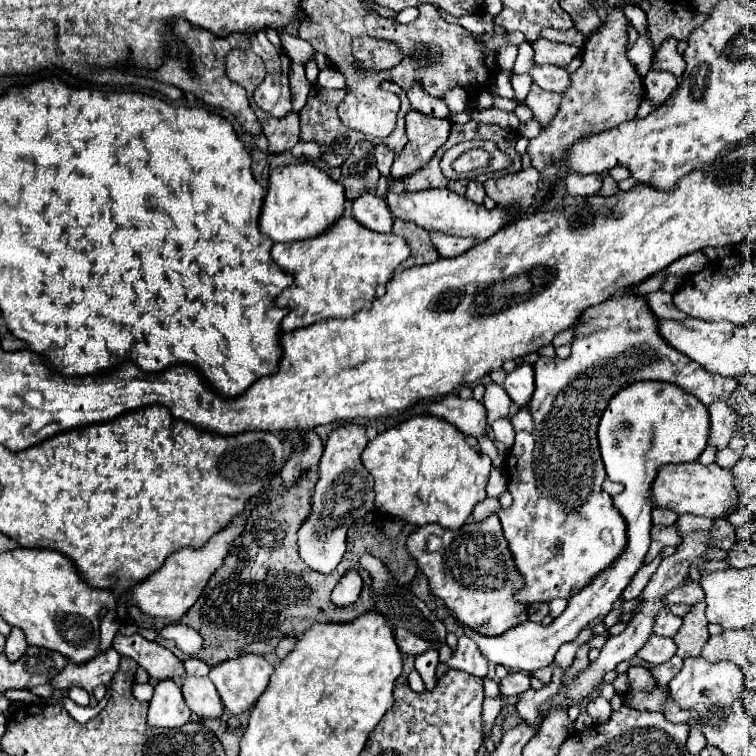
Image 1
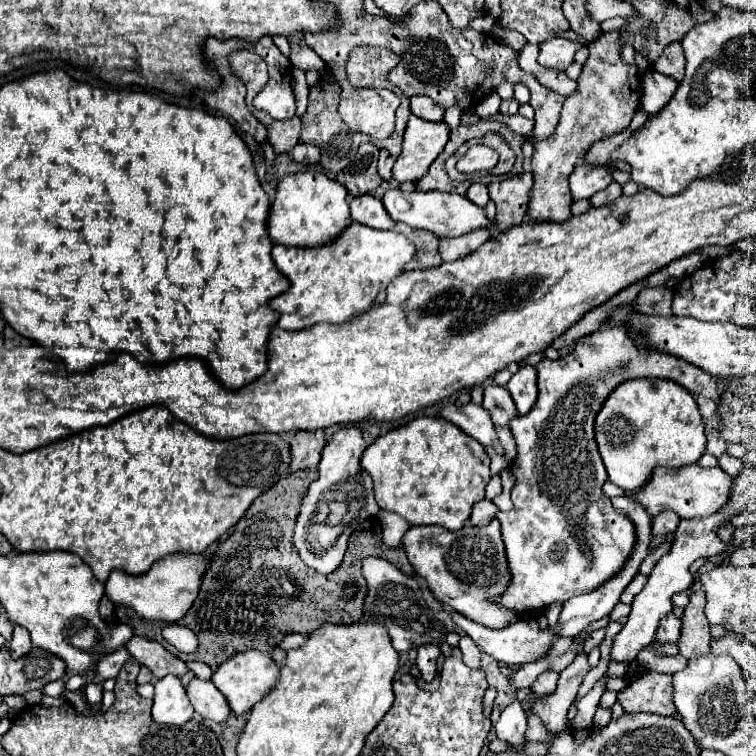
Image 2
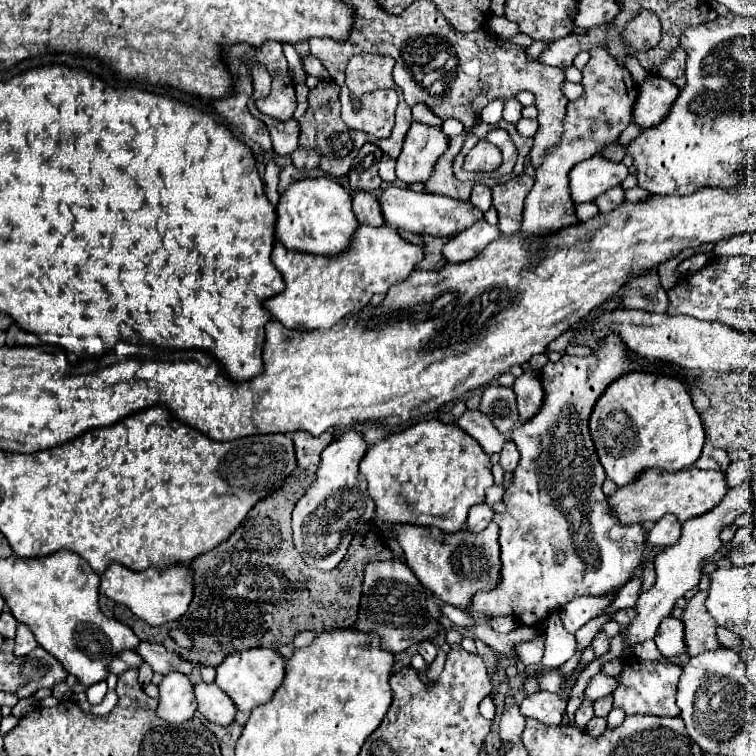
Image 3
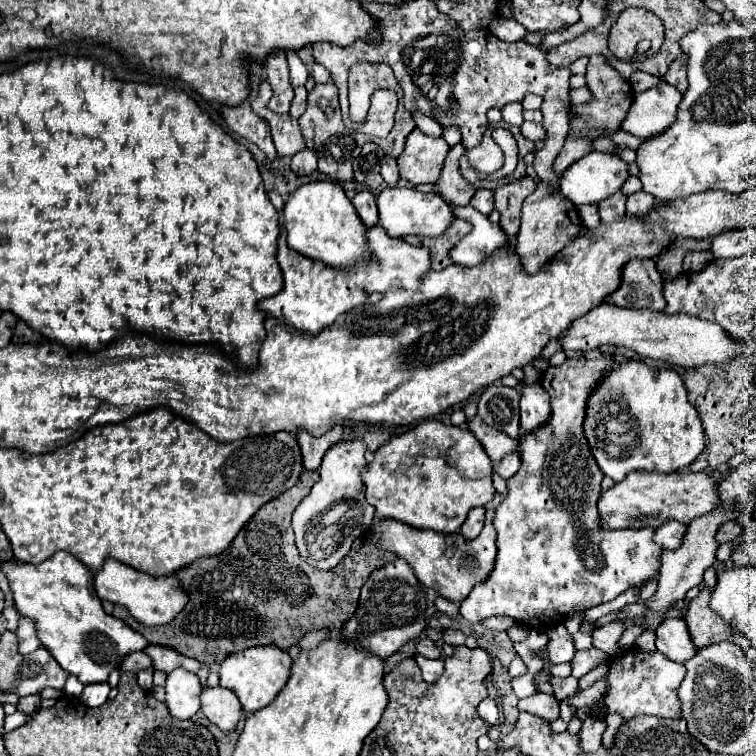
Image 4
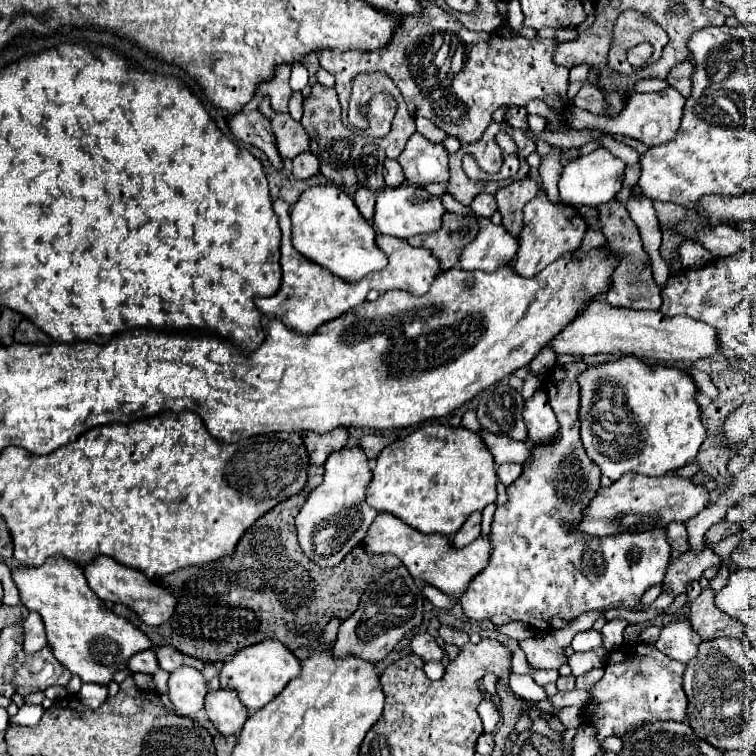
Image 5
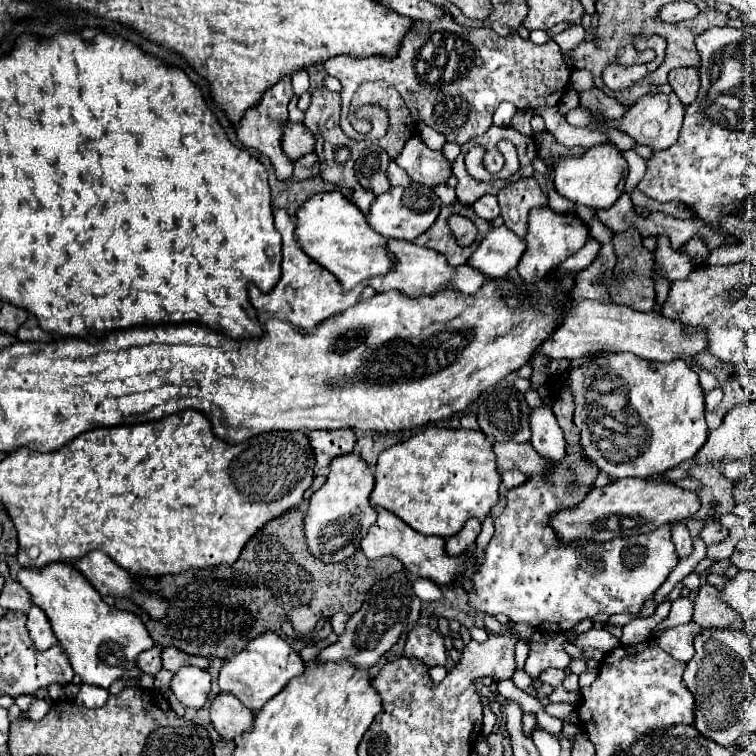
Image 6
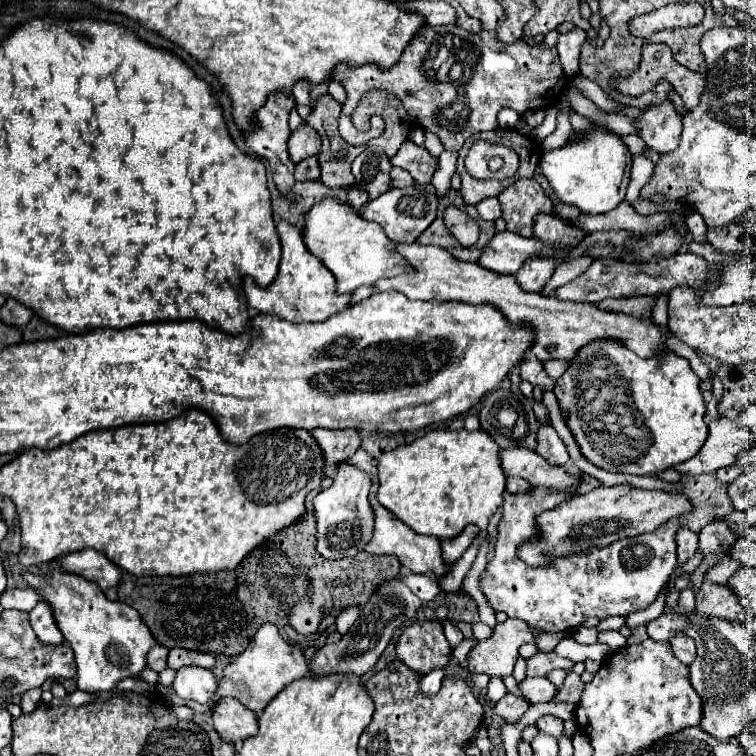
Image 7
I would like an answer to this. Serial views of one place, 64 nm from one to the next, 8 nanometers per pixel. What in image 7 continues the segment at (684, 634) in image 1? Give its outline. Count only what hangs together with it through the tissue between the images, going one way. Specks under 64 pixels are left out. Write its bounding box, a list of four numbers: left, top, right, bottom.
[696,582,752,624]

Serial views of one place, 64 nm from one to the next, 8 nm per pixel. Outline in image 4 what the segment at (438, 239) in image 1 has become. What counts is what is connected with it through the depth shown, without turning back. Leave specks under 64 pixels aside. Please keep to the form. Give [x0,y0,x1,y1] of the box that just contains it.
[452,204,510,266]

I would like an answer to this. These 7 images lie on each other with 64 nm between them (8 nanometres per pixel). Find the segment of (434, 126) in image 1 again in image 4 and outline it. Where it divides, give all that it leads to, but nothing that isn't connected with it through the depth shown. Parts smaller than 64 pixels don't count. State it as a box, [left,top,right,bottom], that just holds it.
[398,130,450,186]

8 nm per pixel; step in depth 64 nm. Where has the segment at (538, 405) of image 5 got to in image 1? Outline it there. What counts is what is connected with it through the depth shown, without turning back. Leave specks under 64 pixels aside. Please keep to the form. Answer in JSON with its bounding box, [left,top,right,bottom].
[502,362,534,408]

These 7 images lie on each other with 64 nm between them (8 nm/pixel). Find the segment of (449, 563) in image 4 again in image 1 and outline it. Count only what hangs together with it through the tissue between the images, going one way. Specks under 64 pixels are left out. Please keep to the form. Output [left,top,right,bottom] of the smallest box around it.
[406,514,528,636]

